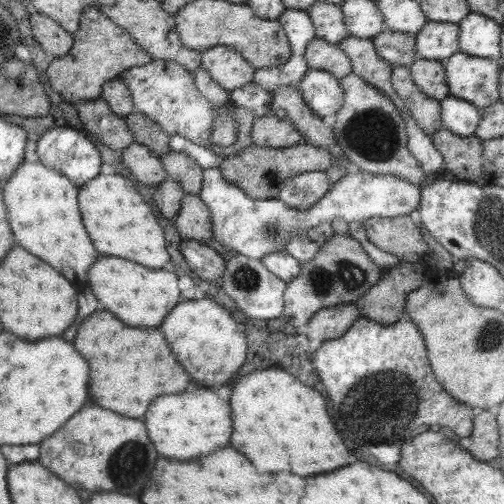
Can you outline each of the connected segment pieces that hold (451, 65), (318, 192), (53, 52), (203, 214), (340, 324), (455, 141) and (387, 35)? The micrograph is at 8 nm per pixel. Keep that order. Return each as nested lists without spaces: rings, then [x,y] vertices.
[[[455,52],[444,61],[448,95],[469,102],[478,110],[500,99],[500,60],[477,58]]]
[[[303,172],[286,178],[277,198],[295,210],[307,210],[330,189],[326,172]]]
[[[33,12],[33,38],[49,58],[65,55],[73,45],[72,34],[65,32],[52,18]]]
[[[185,194],[180,209],[173,218],[179,236],[206,243],[212,238],[212,224],[209,209],[198,195]]]
[[[354,303],[319,309],[307,323],[307,338],[321,342],[339,338],[360,316]]]
[[[439,128],[431,134],[432,145],[439,151],[449,174],[453,174],[456,180],[470,180],[479,182],[482,177],[482,140],[474,134],[468,137],[460,137],[449,132],[445,128]]]
[[[385,28],[370,41],[379,57],[392,66],[408,67],[417,58],[414,39],[407,33],[389,31]]]

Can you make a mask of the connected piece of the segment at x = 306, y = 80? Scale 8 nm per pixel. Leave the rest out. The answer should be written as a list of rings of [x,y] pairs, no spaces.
[[[308,68],[296,88],[315,116],[333,115],[341,108],[342,89],[338,80],[327,71]]]

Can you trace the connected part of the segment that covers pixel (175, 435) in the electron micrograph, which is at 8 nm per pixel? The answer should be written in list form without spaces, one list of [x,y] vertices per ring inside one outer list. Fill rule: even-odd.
[[[209,390],[155,398],[143,416],[143,424],[159,456],[179,462],[193,460],[197,456],[211,454],[215,448],[227,446],[231,434],[229,406]]]

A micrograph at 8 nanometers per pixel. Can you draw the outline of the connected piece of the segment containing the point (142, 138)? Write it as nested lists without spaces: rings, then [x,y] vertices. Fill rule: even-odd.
[[[133,111],[125,116],[124,121],[133,133],[134,142],[147,147],[153,155],[161,156],[170,150],[170,136],[139,112]]]

